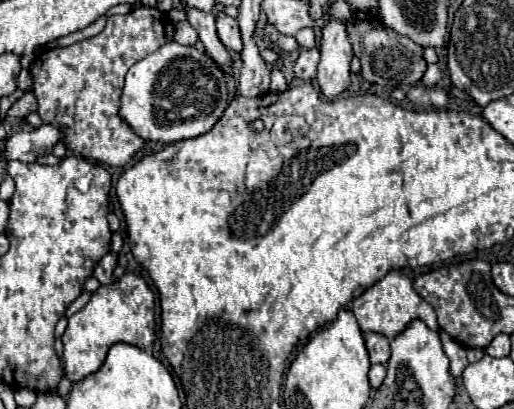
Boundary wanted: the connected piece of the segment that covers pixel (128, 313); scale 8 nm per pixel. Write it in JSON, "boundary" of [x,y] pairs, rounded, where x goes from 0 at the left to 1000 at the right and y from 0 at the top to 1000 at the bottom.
{"boundary":[[[241,670],[233,689],[214,699],[195,699],[175,738],[136,773],[132,802],[121,817],[125,836],[125,910],[136,934],[152,934],[163,919],[187,910],[206,861],[218,841],[245,836],[272,856],[292,856],[304,826],[304,787],[300,787],[300,719],[292,699],[265,670]]]}

